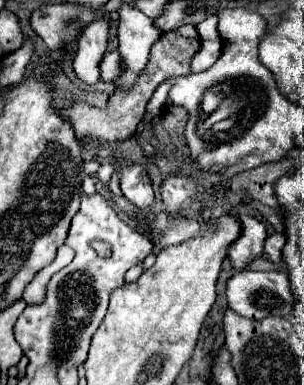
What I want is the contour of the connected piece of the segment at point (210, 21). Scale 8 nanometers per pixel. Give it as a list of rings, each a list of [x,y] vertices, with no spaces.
[[[207,16],[203,22],[199,22],[197,26],[197,34],[201,40],[219,40],[219,32],[217,32],[217,16]]]

